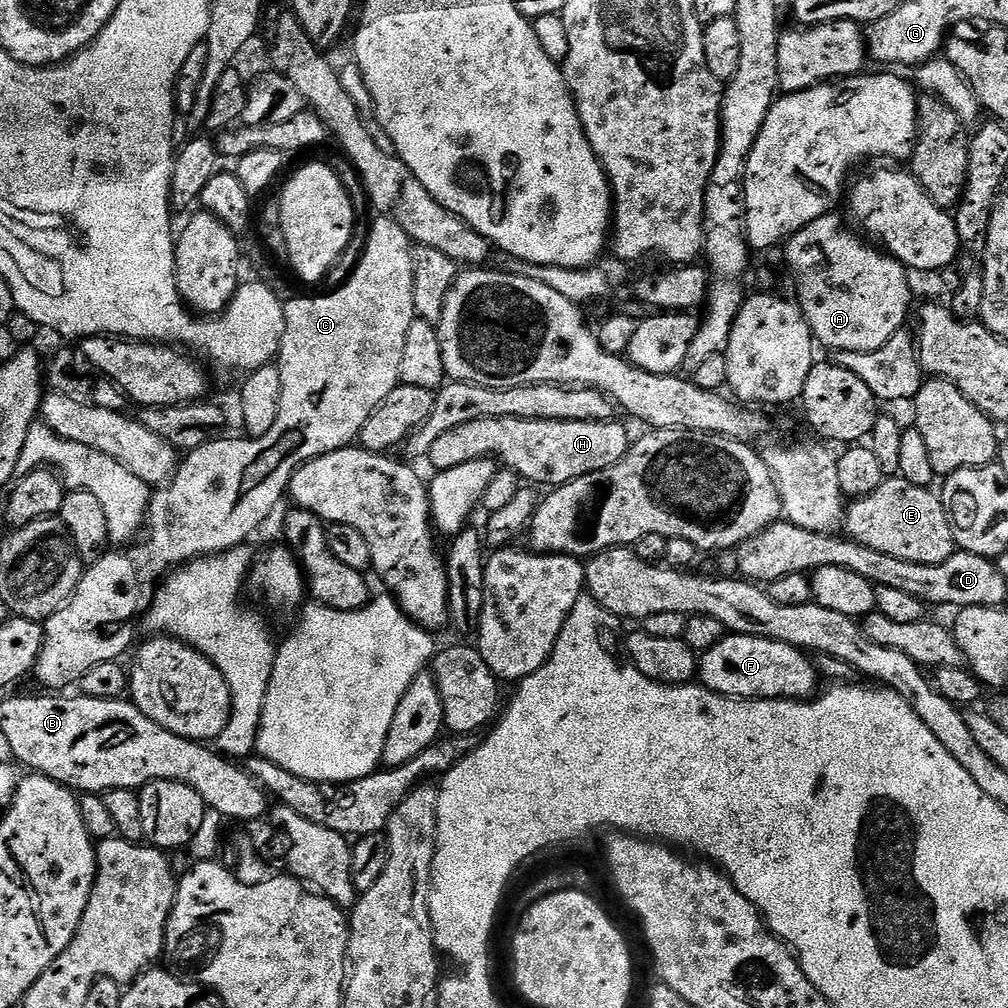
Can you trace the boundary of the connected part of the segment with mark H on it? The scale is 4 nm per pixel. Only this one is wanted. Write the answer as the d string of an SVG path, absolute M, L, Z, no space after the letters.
M478 418L474 422L466 422L454 430L446 430L434 446L430 446L427 463L433 464L436 472L450 470L454 466L462 466L462 462L495 458L503 467L512 468L525 481L533 485L548 484L559 486L574 478L582 478L591 472L614 466L628 452L630 435L619 424L619 419L610 420L531 420L530 418Z

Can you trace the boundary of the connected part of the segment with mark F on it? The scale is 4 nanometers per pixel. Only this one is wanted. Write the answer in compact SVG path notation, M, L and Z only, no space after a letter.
M726 634L699 657L698 680L719 696L737 700L796 700L811 697L817 691L818 673L801 649L786 642Z

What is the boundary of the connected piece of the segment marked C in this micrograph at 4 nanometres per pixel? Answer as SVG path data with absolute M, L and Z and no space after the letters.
M377 215L375 219L376 221L373 222L372 229L368 232L368 245L364 248L364 257L361 258L360 265L353 270L352 277L337 292L332 292L329 296L300 296L297 300L291 301L289 299L285 303L284 317L286 318L286 330L282 334L280 354L278 357L278 367L282 374L282 402L278 406L278 422L274 422L273 428L267 434L262 434L261 436L243 438L244 440L220 440L221 438L213 438L207 444L191 449L185 455L188 457L185 460L183 457L179 461L172 478L151 493L148 501L148 515L144 517L144 528L146 529L146 533L148 532L148 540L142 541L141 544L133 543L127 550L108 550L95 557L87 565L84 577L78 582L78 586L74 590L74 594L68 599L67 604L62 605L43 625L44 641L42 642L40 657L36 659L34 676L37 676L48 687L45 689L71 689L68 687L71 684L73 687L73 685L79 682L82 674L86 674L89 666L95 666L97 662L106 662L107 660L120 660L123 657L123 652L128 647L130 647L129 649L133 647L132 635L135 634L136 628L132 625L132 619L136 615L139 617L147 609L148 605L152 603L152 597L154 595L154 584L152 588L152 580L157 579L156 581L159 581L172 569L175 569L177 566L183 566L190 560L195 560L202 556L213 556L218 552L224 552L227 548L237 548L243 545L247 541L244 540L247 536L254 535L267 522L268 515L279 506L280 499L285 499L288 491L288 483L291 482L292 476L295 474L297 468L301 464L305 464L308 460L313 460L322 454L330 454L339 448L349 447L359 437L362 426L366 426L366 418L370 418L370 414L382 403L386 398L386 394L393 392L397 384L400 383L402 350L406 346L406 333L410 330L410 322L418 319L416 307L414 306L414 266L412 265L412 249L414 245L408 239L408 235L402 230L402 226L398 226L398 222L394 222L389 216L382 215Z

